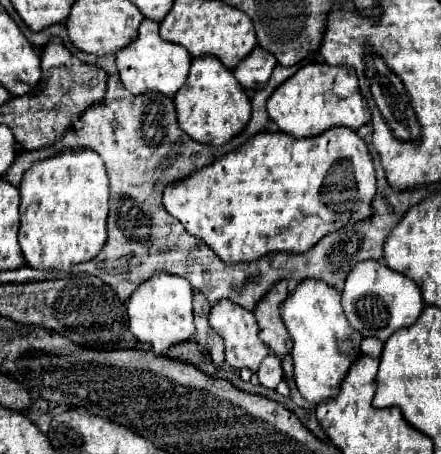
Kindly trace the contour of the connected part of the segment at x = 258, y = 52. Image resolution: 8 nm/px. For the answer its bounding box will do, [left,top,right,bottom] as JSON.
[234,46,276,92]

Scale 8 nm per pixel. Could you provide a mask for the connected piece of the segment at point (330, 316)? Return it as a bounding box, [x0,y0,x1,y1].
[280,280,362,404]

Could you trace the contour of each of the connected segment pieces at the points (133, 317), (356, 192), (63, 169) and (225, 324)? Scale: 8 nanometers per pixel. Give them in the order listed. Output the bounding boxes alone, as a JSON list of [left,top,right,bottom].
[[128,274,194,356],[164,128,376,264],[18,150,110,270],[210,300,270,372]]

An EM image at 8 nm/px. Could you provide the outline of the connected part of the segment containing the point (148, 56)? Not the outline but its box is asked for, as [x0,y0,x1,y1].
[116,20,192,98]

